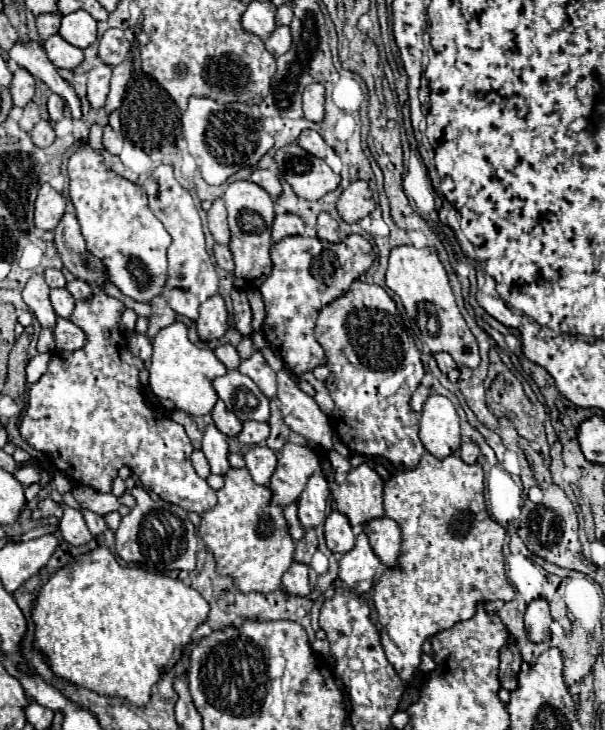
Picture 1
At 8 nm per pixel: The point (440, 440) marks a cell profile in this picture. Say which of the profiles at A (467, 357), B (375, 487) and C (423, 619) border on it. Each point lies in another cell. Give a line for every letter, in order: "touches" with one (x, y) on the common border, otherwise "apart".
A: apart
B: apart
C: touches (436, 456)

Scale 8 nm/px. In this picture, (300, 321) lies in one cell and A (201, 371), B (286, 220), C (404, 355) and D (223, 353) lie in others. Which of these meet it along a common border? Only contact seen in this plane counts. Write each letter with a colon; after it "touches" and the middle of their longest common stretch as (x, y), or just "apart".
A: apart
B: touches (287, 236)
C: touches (319, 313)
D: apart

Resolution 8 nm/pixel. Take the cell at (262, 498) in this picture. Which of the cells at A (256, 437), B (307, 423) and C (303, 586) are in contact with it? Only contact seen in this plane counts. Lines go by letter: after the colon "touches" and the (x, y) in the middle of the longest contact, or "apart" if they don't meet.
A: apart
B: apart
C: touches (285, 572)

